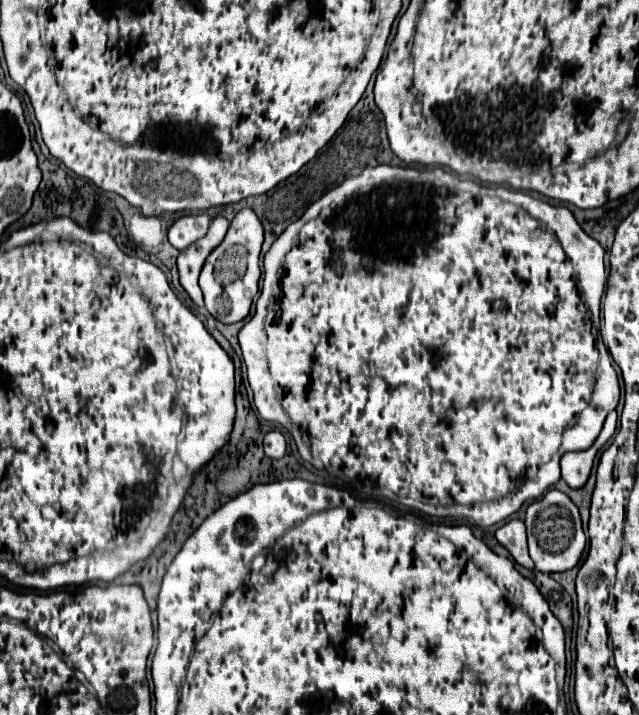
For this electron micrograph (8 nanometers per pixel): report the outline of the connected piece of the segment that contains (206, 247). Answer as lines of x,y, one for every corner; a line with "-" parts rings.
217,216
211,220
211,226
209,226
209,232
193,242
189,248
185,248
179,258
177,258
177,268
179,268
179,282
181,286
185,288
185,292
191,296
191,300
197,304
197,306
203,306
203,294
201,294
201,288
197,284
197,278
199,278
199,272
203,268
203,262
205,258
209,256
209,252
221,244
221,240
225,238
227,234
227,228
229,228
229,222
227,218
223,216

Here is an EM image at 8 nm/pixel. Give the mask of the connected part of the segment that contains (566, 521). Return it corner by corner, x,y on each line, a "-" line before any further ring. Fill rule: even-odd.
551,488
543,494
543,498
529,504
525,514
527,524
527,540
529,540
529,556
535,562
535,568
539,572
565,572
579,564
583,550
587,546
587,538
583,534
583,522
579,508
571,502
571,498

